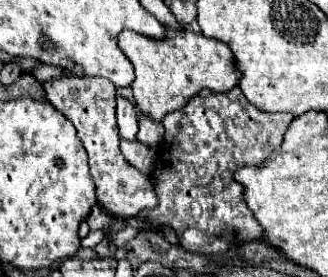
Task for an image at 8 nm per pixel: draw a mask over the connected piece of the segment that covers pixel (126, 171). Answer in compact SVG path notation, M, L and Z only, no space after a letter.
M68 77L44 81L46 101L52 103L78 131L78 137L88 153L90 175L96 185L96 199L110 215L132 219L144 209L158 205L156 191L150 175L142 175L132 167L118 147L118 125L116 125L116 87L104 77Z

